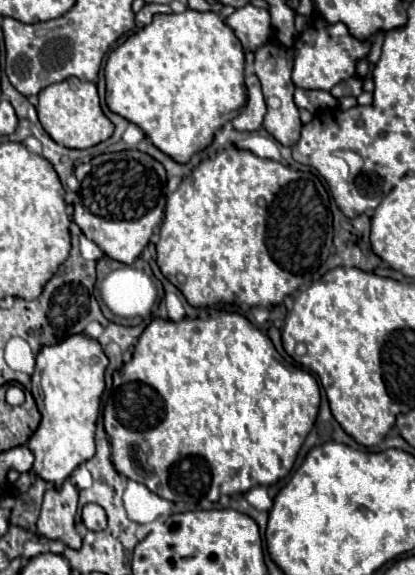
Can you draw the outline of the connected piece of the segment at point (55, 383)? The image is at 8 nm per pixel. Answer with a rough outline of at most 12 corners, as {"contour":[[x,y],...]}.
{"contour":[[83,333],[31,376],[33,471],[57,487],[95,455],[109,359]]}

